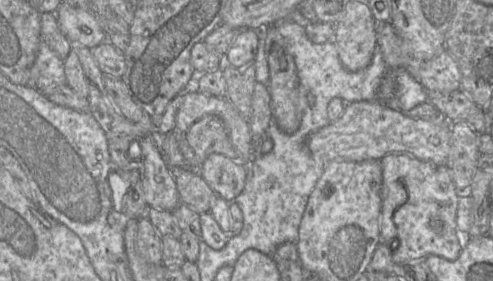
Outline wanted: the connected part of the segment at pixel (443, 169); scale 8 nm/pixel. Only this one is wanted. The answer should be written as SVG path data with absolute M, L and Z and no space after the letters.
M388 154L380 159L382 167L382 211L380 219L380 242L392 249L392 260L404 264L415 259L436 255L446 260L456 260L462 246L457 236L457 208L459 196L448 166L436 166L403 154Z

